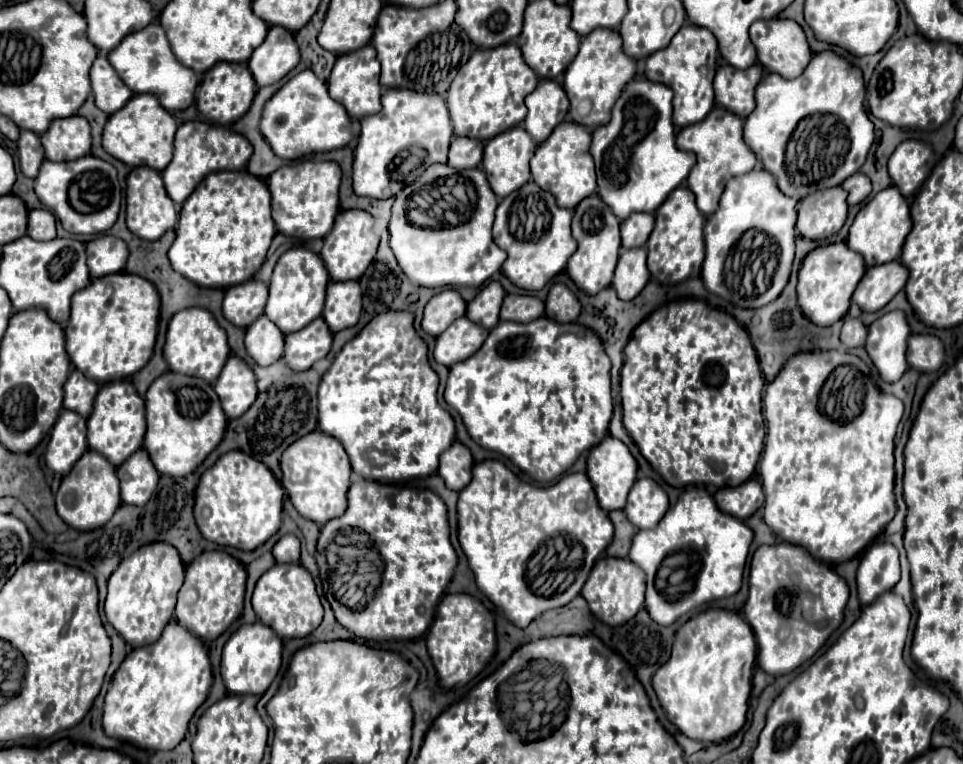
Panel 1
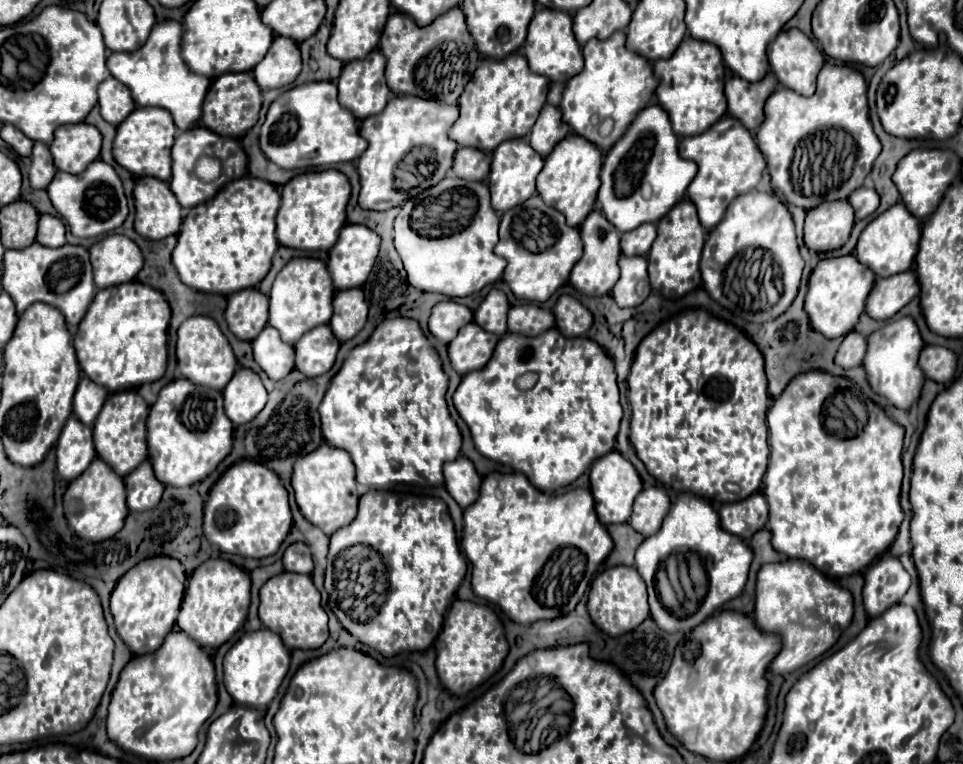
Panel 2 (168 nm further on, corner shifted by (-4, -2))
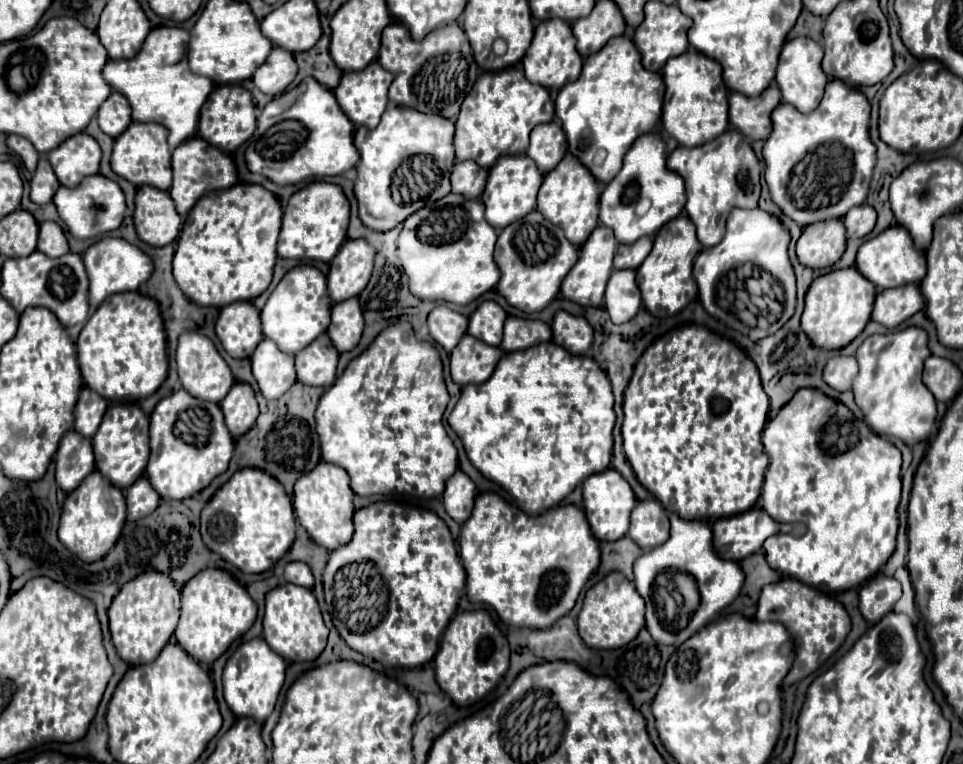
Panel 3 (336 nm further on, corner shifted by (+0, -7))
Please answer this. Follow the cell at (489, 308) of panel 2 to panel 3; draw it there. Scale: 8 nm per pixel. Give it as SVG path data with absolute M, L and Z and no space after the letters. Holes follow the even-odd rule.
M492 300L482 302L476 312L470 316L468 334L484 340L490 346L500 346L502 342L502 326L506 320L506 312Z

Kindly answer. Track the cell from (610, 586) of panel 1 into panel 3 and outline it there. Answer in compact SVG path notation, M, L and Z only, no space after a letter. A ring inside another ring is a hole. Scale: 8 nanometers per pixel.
M610 572L584 596L584 606L578 616L578 632L588 648L616 650L632 642L644 628L644 600L636 586L622 574Z

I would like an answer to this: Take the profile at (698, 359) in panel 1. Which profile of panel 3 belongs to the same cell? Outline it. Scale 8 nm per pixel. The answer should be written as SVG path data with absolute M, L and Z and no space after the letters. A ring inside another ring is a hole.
M684 326L674 330L672 334L668 334L666 338L656 340L656 344L652 344L648 348L648 352L644 352L644 356L640 356L636 368L634 368L634 376L624 392L624 422L622 422L622 440L624 440L624 452L626 458L638 478L638 482L656 498L662 502L662 506L668 512L678 512L680 518L684 520L718 520L718 518L730 518L736 514L742 514L746 510L750 510L758 496L760 496L760 488L764 482L764 472L768 466L768 456L764 452L762 446L762 430L766 424L766 416L768 416L768 396L762 390L760 384L760 374L756 364L730 340L714 334L712 330L704 328L704 326Z

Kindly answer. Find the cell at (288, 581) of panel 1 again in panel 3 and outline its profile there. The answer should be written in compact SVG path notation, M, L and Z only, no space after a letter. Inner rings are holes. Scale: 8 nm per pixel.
M284 584L268 592L266 596L266 614L264 614L264 632L262 638L268 640L268 646L284 656L288 662L314 662L326 648L328 628L322 620L320 606L308 588L296 584Z

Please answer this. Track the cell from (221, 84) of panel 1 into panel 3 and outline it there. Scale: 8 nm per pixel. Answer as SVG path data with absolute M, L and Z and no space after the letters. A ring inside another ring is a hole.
M238 84L216 86L202 106L198 136L204 138L208 144L220 148L224 154L232 154L254 134L254 130L256 130L256 108L252 102L252 94Z

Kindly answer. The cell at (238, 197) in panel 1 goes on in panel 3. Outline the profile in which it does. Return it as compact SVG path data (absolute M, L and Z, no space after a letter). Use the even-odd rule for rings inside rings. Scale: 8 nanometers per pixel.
M236 184L228 190L218 190L202 196L186 222L176 242L174 254L174 280L188 300L198 306L224 308L238 300L258 298L272 282L272 270L276 264L276 242L282 226L282 208L272 192L258 184Z

